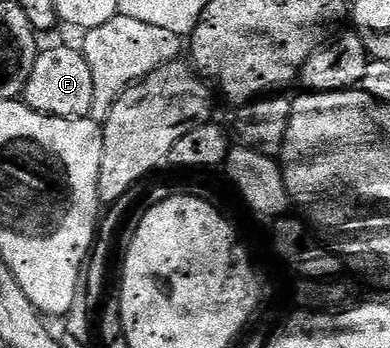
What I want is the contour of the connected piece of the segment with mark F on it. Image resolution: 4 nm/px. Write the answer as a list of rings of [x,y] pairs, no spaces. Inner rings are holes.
[[[52,47],[41,50],[34,61],[30,81],[26,81],[23,102],[30,109],[43,115],[53,115],[59,119],[86,119],[91,116],[94,105],[94,77],[86,61],[83,50],[72,47]]]

